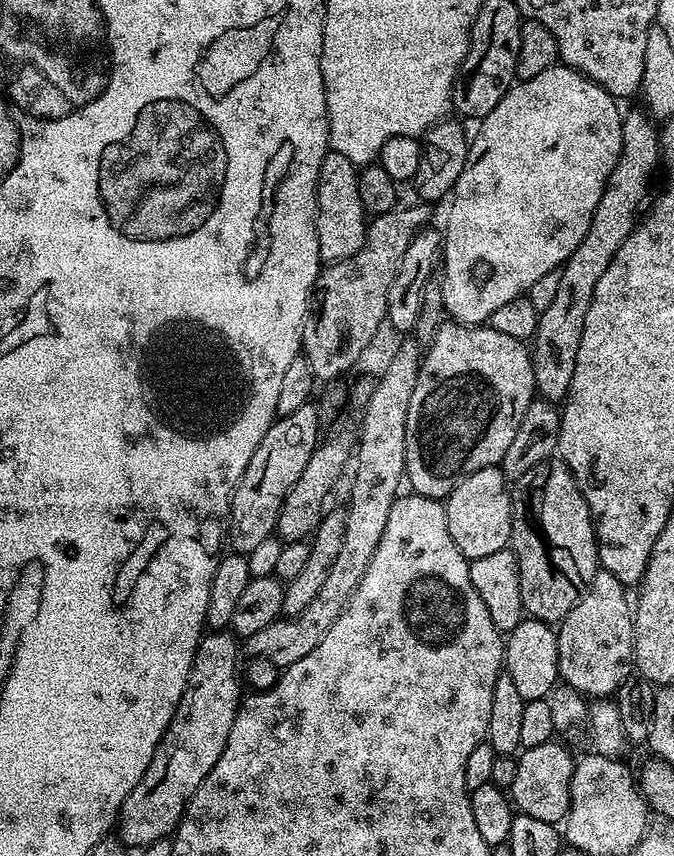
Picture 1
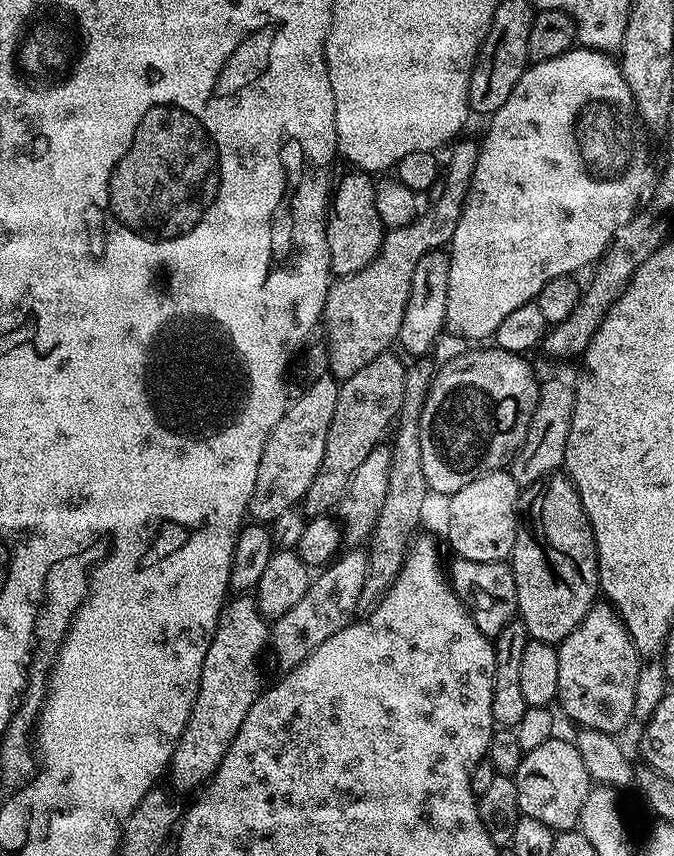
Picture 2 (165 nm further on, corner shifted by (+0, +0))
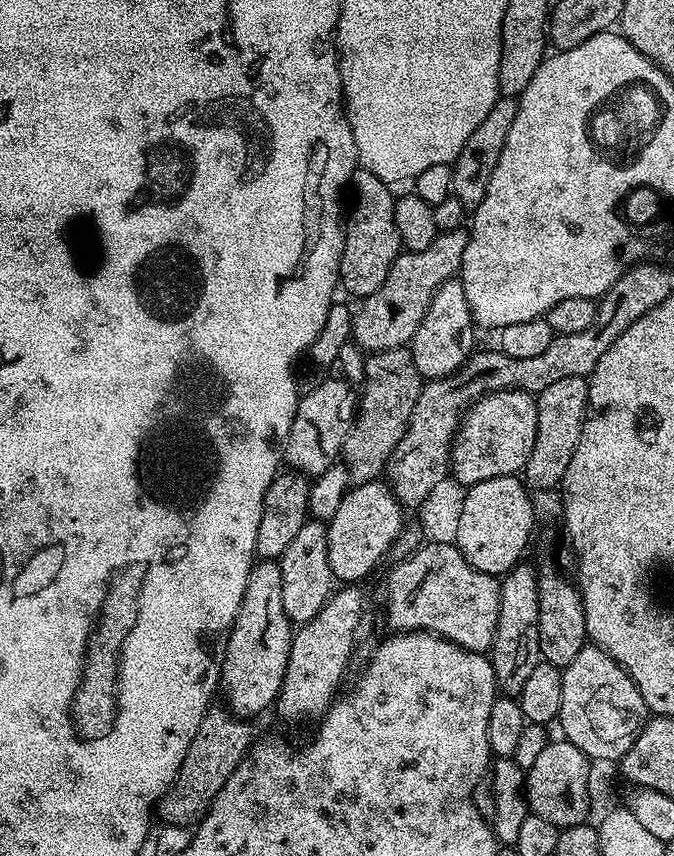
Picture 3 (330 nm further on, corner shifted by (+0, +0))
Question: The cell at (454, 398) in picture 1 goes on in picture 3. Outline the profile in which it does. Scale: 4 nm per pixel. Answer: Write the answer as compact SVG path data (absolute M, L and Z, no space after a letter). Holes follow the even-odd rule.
M504 388L501 392L486 392L463 413L452 437L452 463L450 472L458 483L471 486L478 482L486 482L490 478L515 476L523 473L526 462L530 458L530 450L534 450L534 438L538 430L538 414L536 413L536 396L524 392L521 388Z

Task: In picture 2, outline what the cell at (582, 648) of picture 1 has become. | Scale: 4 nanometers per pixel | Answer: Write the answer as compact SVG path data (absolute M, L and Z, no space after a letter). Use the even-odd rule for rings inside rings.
M607 603L593 604L586 618L556 648L560 708L581 729L619 734L636 710L638 674L642 657L619 616Z

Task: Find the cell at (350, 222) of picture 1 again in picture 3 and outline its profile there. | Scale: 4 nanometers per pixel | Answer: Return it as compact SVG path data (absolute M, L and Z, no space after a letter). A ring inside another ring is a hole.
M357 167L350 181L352 192L352 213L347 213L344 229L344 249L340 259L339 283L355 298L363 298L374 294L382 282L386 282L386 274L390 274L390 266L400 256L402 245L398 226L394 226L394 206L396 196L393 189L379 180L370 170Z

